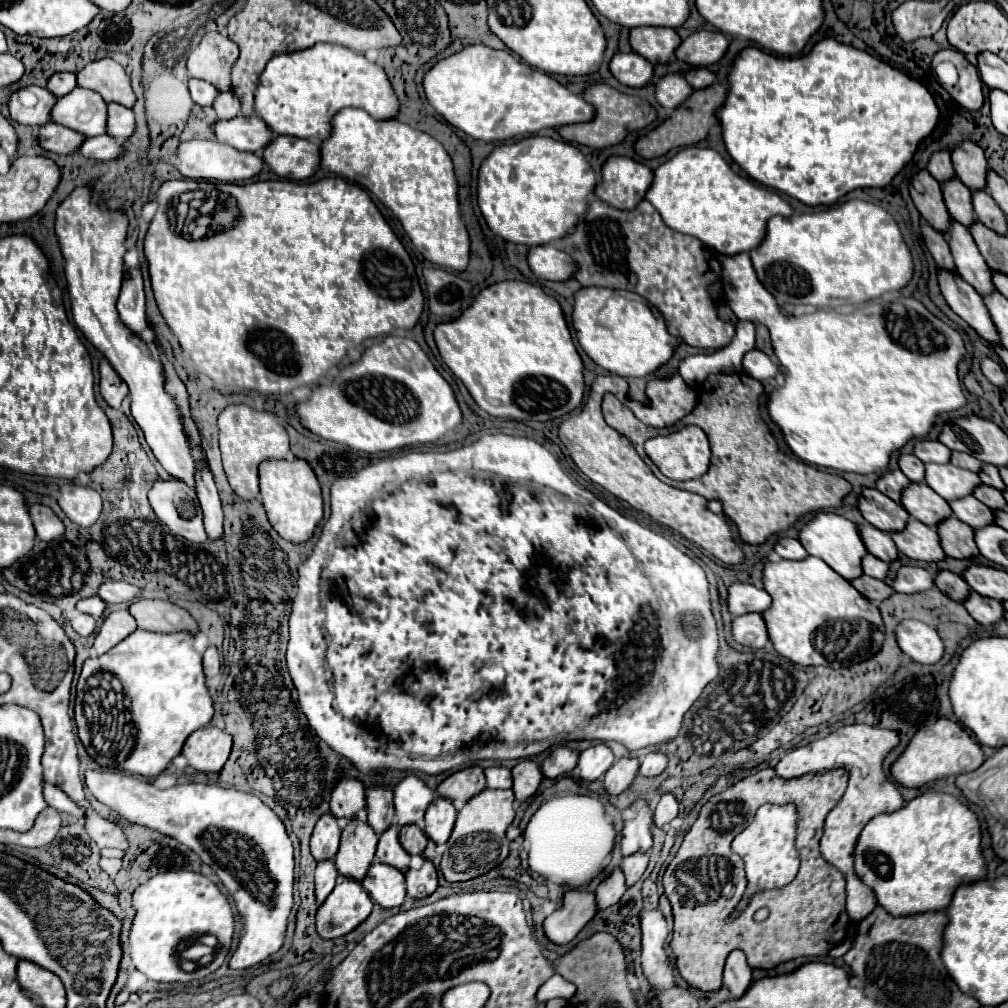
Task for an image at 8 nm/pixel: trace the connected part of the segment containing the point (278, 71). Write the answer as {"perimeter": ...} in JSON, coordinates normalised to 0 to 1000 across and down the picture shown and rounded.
{"perimeter":[[[313,44],[307,50],[273,56],[257,77],[253,95],[255,113],[273,133],[305,137],[318,143],[328,135],[328,119],[338,107],[360,107],[372,119],[390,119],[398,101],[382,69],[336,44]]]}

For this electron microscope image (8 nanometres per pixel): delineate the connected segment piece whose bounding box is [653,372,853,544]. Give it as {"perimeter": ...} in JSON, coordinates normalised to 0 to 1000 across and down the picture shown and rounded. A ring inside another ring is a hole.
{"perimeter":[[[739,369],[735,371],[711,371],[709,379],[709,389],[695,393],[693,403],[682,413],[682,421],[693,423],[705,440],[705,464],[701,470],[689,476],[682,478],[670,478],[666,474],[660,474],[654,466],[648,470],[658,476],[664,482],[684,486],[684,488],[693,488],[695,492],[701,492],[701,496],[715,496],[719,502],[719,510],[725,514],[725,518],[731,522],[733,534],[743,540],[757,540],[763,532],[773,530],[783,526],[795,512],[811,506],[820,506],[820,504],[832,504],[836,500],[836,494],[846,486],[846,482],[832,470],[822,470],[814,468],[805,460],[795,458],[789,454],[767,431],[761,413],[755,409],[755,397],[759,393],[759,383],[757,379],[741,373]]]}

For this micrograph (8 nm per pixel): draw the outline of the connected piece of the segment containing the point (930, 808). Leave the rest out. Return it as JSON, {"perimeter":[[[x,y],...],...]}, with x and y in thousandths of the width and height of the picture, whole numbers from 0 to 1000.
{"perimeter":[[[918,786],[892,806],[868,810],[856,821],[848,843],[848,863],[868,883],[872,899],[884,909],[932,905],[943,897],[953,877],[979,869],[971,812],[941,788]]]}

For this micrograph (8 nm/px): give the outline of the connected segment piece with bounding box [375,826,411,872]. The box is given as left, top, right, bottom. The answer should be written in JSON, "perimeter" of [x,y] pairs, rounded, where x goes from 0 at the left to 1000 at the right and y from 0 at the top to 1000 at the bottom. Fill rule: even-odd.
{"perimeter":[[[388,819],[384,825],[380,825],[380,829],[376,829],[372,853],[378,855],[378,857],[384,857],[384,859],[390,859],[390,861],[394,861],[398,865],[402,865],[406,861],[408,849],[396,837],[392,819]]]}

